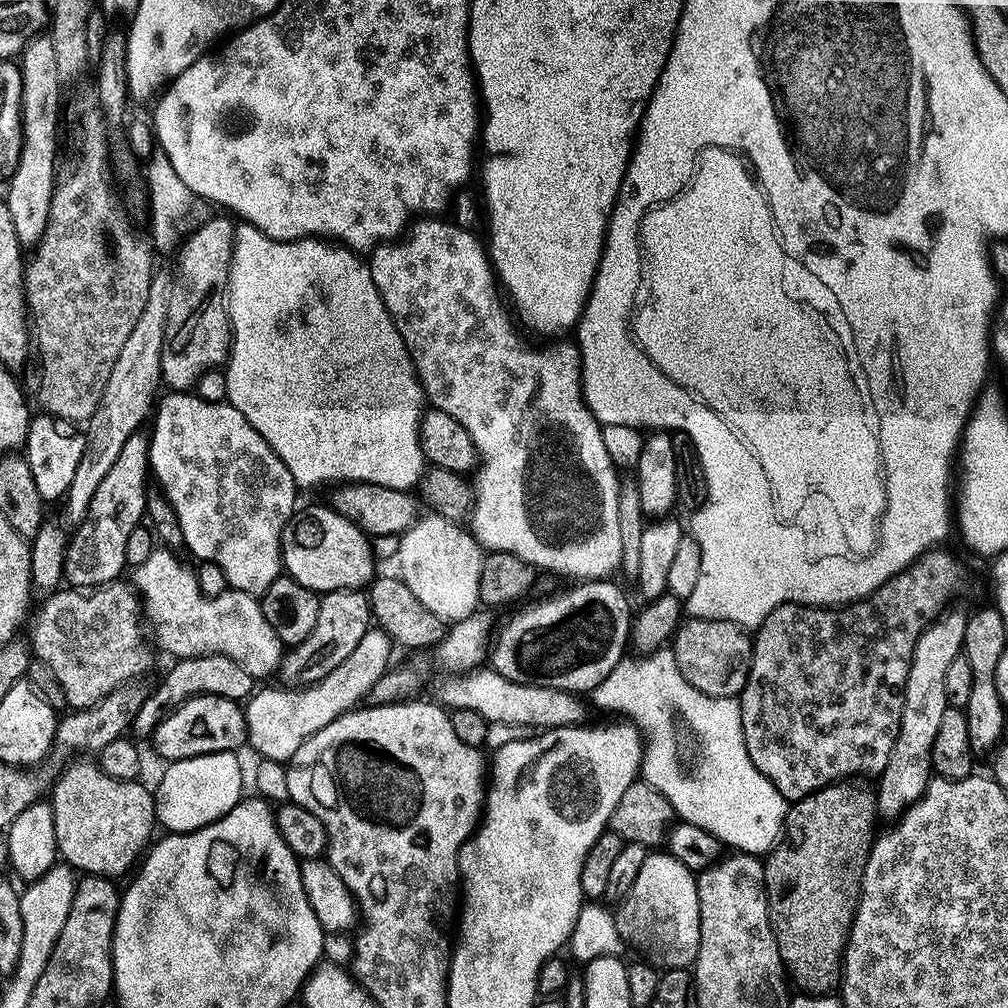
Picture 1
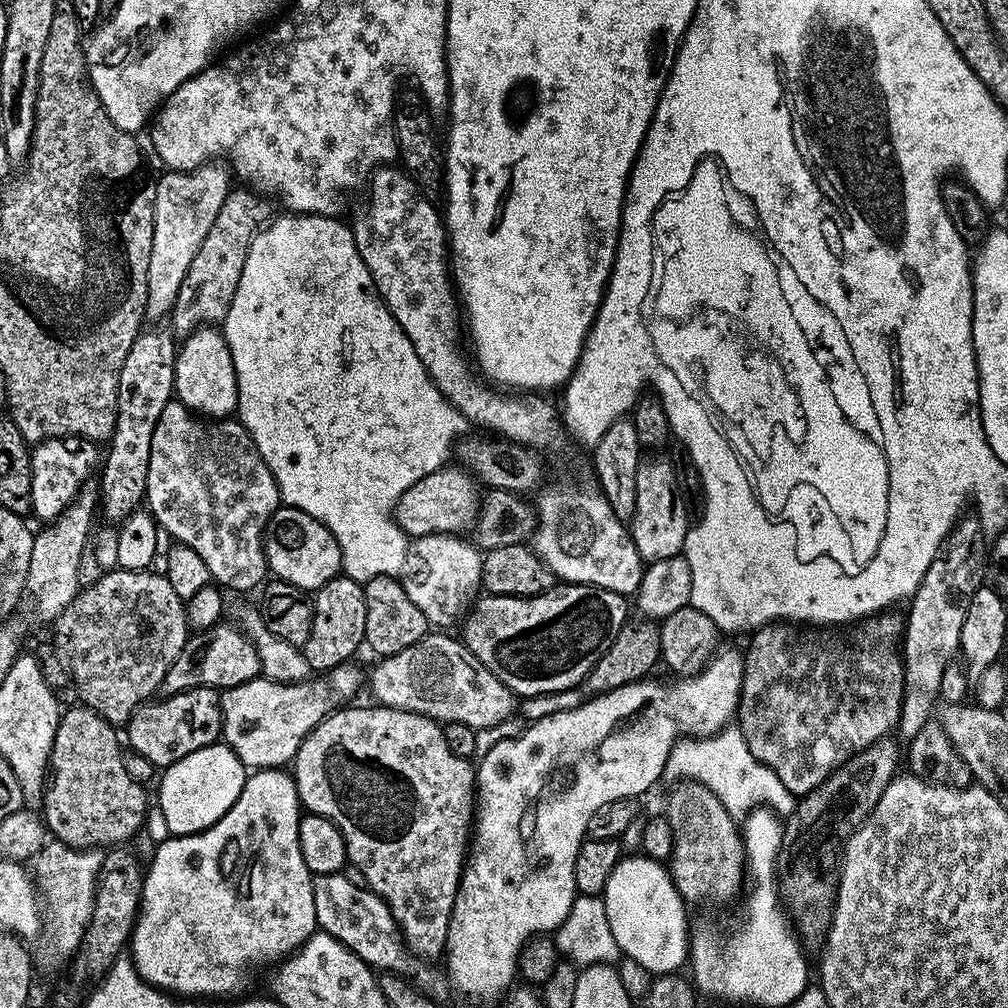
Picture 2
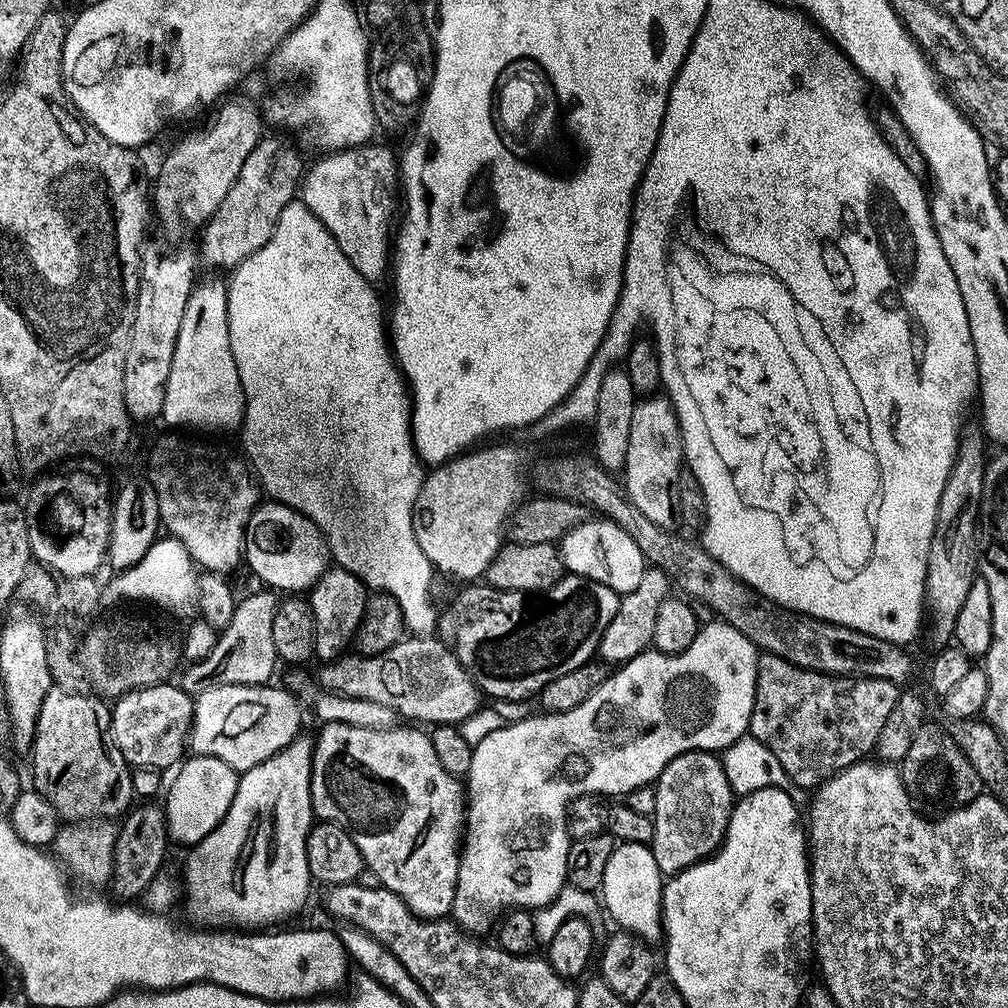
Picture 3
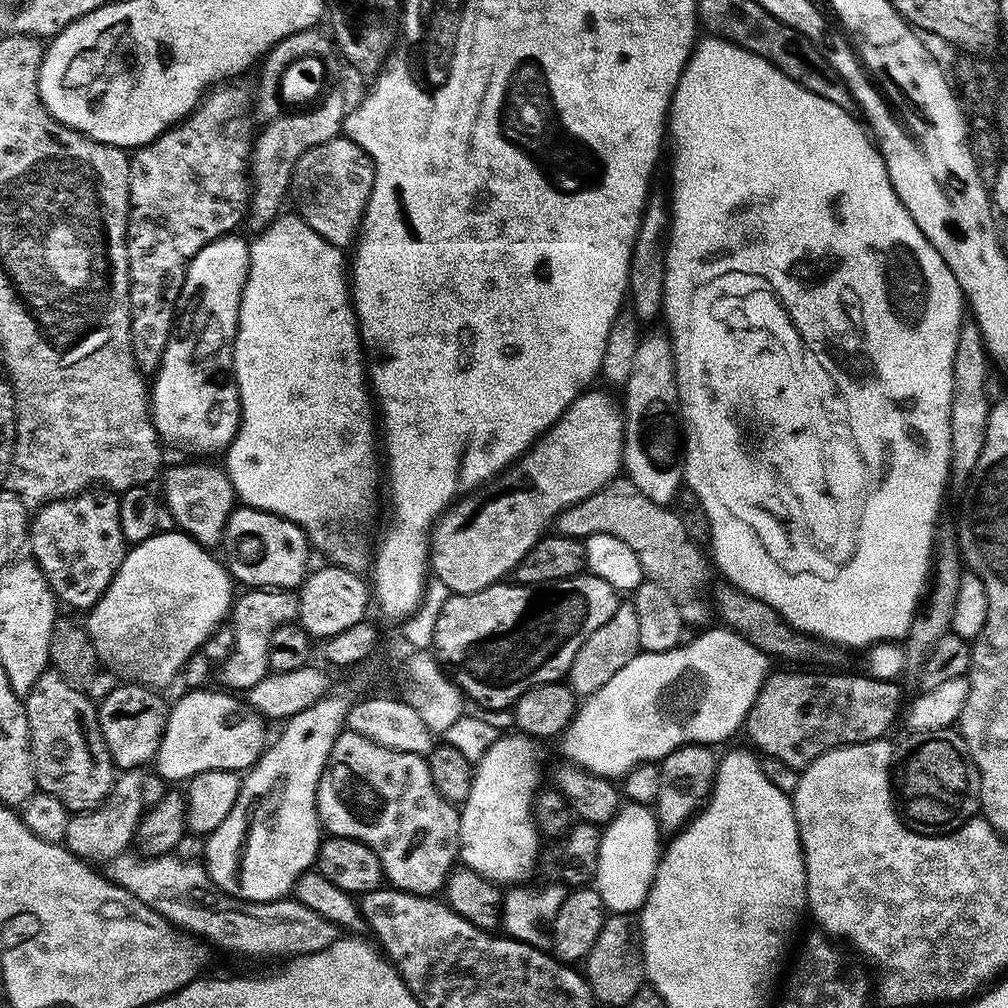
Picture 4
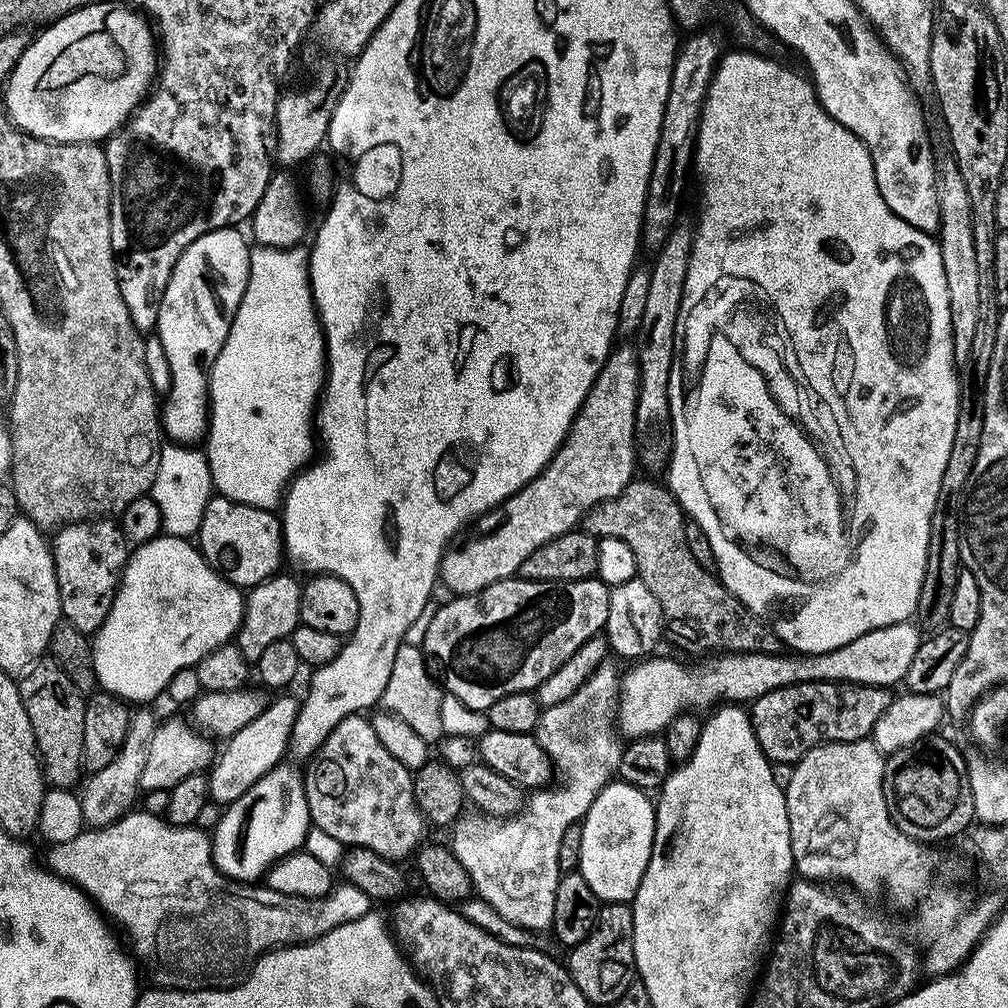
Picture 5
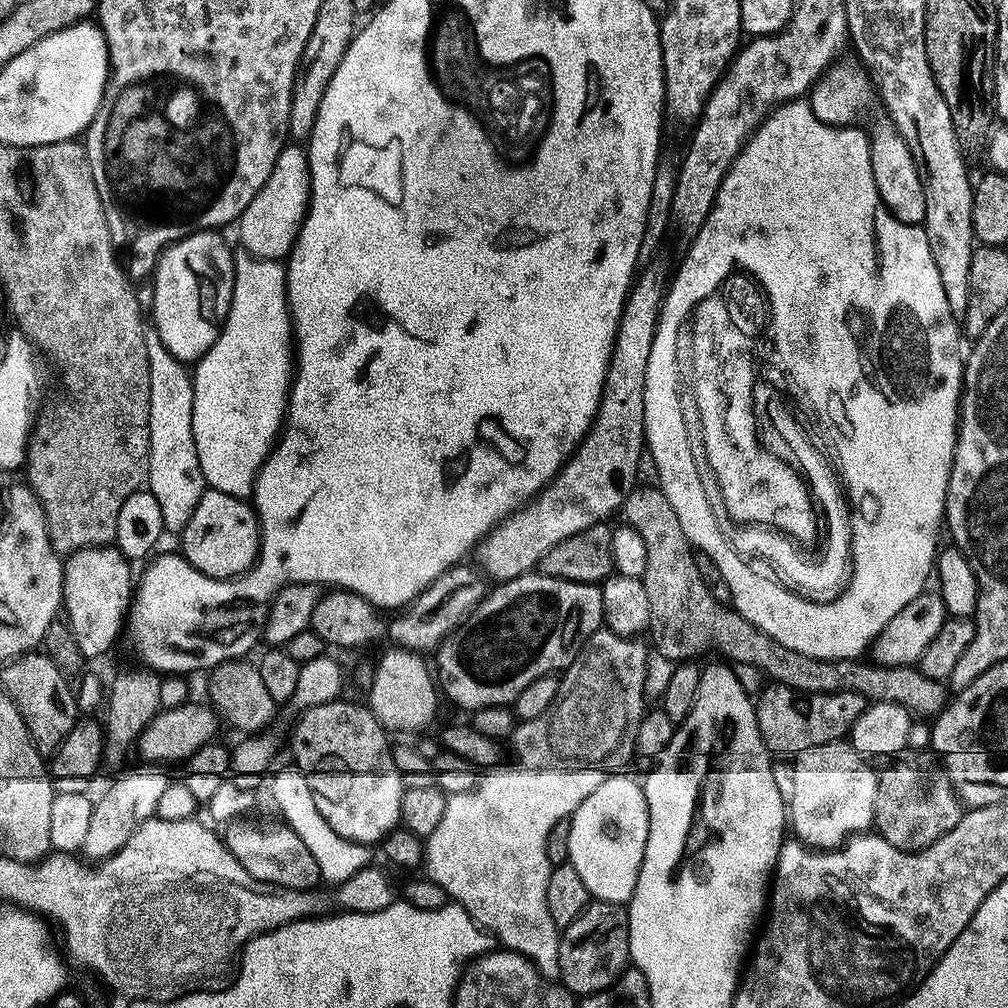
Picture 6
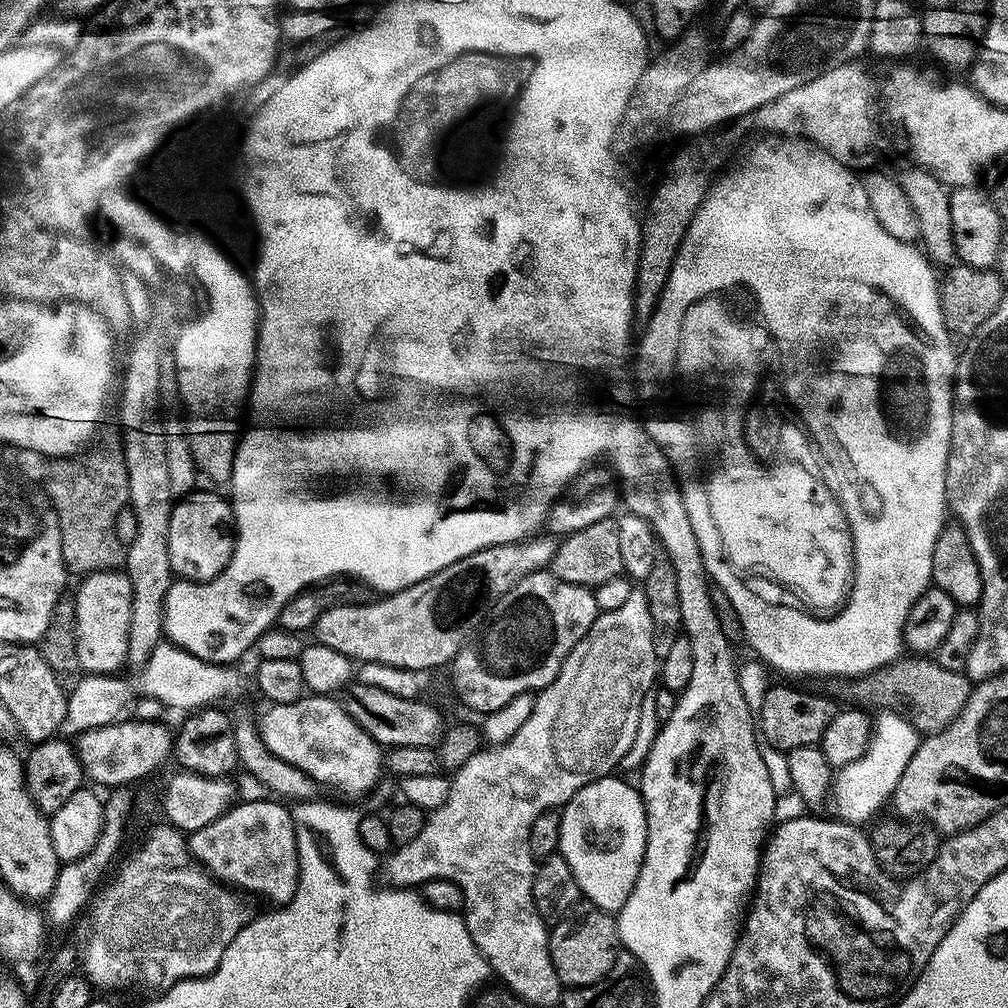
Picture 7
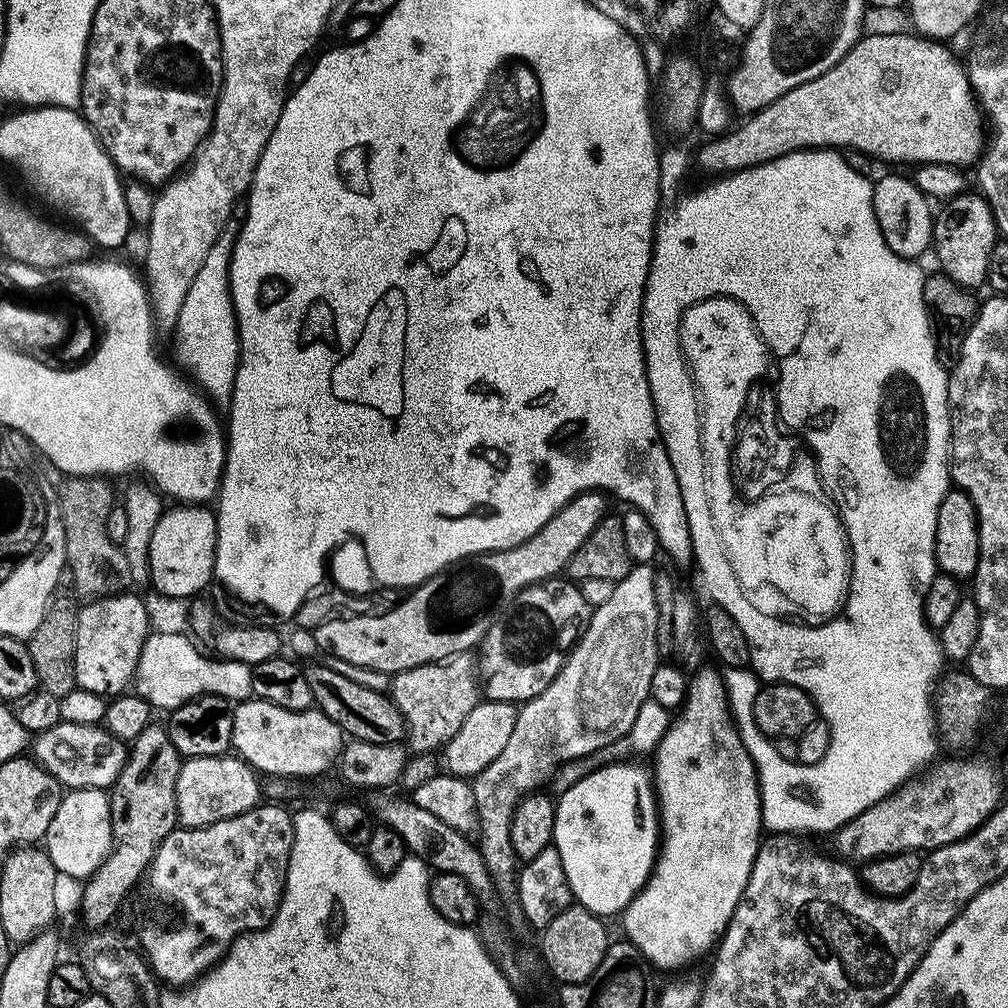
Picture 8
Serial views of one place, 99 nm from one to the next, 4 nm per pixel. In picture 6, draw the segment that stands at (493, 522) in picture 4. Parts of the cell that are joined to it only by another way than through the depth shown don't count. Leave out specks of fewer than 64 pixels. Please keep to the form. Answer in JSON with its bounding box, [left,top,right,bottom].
[475,259,670,582]

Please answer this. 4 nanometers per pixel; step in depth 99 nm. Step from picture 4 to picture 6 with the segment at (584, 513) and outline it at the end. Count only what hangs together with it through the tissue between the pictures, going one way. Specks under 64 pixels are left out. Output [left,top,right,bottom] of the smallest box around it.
[622,487,950,718]

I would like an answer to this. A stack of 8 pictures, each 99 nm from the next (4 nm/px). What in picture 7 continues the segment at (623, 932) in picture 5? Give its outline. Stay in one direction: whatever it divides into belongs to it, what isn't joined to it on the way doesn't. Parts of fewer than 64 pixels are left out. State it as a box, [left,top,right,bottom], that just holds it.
[548,910,618,988]

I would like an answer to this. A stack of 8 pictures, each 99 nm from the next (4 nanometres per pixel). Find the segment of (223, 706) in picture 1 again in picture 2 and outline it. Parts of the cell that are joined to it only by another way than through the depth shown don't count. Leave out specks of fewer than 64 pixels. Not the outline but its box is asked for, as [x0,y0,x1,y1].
[126,688,222,770]

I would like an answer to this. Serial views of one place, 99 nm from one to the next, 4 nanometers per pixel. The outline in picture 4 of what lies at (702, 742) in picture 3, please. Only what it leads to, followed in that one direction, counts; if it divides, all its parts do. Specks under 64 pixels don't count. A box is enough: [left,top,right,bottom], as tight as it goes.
[458,626,770,886]

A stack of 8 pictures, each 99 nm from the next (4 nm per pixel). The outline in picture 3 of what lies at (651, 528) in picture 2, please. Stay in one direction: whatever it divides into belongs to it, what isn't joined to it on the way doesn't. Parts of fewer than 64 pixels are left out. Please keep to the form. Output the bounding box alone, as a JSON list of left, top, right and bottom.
[622,394,686,530]

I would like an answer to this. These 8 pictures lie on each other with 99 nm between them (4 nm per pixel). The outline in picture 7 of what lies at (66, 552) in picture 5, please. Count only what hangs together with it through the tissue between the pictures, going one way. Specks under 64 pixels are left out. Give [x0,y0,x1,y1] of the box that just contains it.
[74,570,131,676]

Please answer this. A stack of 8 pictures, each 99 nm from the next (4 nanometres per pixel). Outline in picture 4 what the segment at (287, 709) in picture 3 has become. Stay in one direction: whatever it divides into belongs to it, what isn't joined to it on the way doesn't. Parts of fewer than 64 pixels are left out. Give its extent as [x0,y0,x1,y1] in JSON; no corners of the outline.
[154,691,269,782]

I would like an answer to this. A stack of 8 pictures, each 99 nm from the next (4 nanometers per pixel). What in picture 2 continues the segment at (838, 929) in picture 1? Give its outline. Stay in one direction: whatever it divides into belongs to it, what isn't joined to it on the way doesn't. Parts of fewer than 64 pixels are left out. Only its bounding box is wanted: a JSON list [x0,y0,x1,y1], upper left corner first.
[778,739,902,945]

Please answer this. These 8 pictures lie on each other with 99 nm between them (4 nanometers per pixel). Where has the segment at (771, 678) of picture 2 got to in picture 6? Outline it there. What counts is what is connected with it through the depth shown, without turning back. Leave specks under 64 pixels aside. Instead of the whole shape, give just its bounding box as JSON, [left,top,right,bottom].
[755,683,866,758]

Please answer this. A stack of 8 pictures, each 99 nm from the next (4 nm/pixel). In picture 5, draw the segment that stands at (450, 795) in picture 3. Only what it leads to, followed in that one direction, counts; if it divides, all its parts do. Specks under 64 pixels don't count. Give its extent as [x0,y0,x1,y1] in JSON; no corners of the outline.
[304,715,426,862]

